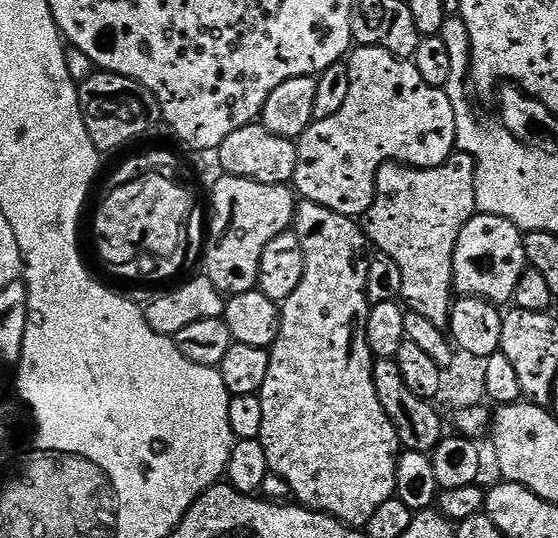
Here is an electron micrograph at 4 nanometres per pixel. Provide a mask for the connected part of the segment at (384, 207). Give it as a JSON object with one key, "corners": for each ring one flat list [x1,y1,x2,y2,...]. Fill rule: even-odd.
{"corners":[[456,152,439,166,428,170,408,168,402,164,382,166,375,173,375,199,362,215,361,225,368,243,378,252,391,256,401,268,403,293,402,301,407,310,426,316,437,324,437,328,447,330,451,320,453,301,453,256,461,228,469,224,477,211,475,208,475,157,472,154]]}

